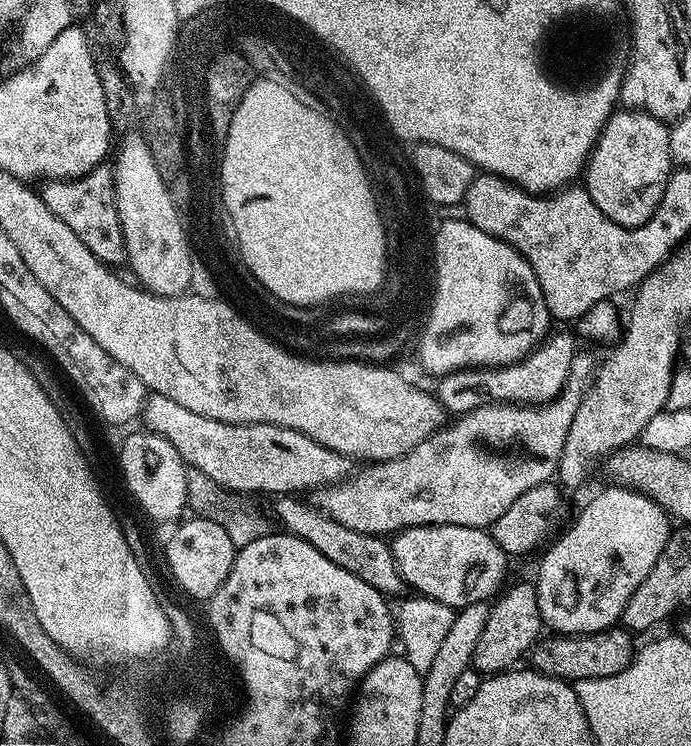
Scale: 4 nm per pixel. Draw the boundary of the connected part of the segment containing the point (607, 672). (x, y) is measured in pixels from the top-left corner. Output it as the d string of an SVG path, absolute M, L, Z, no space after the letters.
M613 626L606 632L592 632L589 636L552 634L541 639L530 653L531 667L547 676L575 682L586 678L606 678L626 670L634 659L633 633L623 626Z

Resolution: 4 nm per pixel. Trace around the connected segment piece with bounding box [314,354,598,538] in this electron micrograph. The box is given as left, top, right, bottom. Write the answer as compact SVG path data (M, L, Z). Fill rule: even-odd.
M577 354L572 359L568 383L564 385L559 396L551 400L549 404L538 404L535 406L527 404L491 404L473 412L463 413L459 418L453 419L456 420L453 424L451 421L447 426L441 428L439 432L435 432L429 440L414 446L414 450L410 450L405 456L399 456L396 460L382 460L371 463L369 466L361 467L364 468L361 472L359 470L353 471L348 479L341 480L339 484L330 484L327 488L319 489L315 493L314 503L325 516L334 518L334 522L342 522L342 526L346 526L350 530L358 530L362 534L370 534L371 536L379 536L381 538L387 537L389 534L401 532L404 528L425 528L431 524L491 529L492 523L498 518L502 518L502 514L506 514L506 510L510 510L511 504L516 499L522 498L522 494L526 494L526 490L530 490L539 484L549 483L557 475L562 446L566 446L566 434L570 434L570 422L574 422L574 414L578 410L580 399L588 393L588 387L592 385L592 379L596 377L597 367L598 360L595 360L594 357Z

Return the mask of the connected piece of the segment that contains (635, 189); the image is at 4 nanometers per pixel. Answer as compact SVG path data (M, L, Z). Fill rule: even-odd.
M617 110L606 122L586 165L586 187L594 206L623 228L638 228L658 210L674 171L670 128L645 112Z

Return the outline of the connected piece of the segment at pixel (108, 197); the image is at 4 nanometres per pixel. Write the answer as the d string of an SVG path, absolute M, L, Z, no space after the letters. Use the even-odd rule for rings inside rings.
M107 163L100 164L90 174L79 176L77 180L49 180L43 185L42 195L46 206L54 210L74 234L85 237L88 249L109 266L123 265L128 259L122 226L118 218L116 191L112 185L112 168Z

